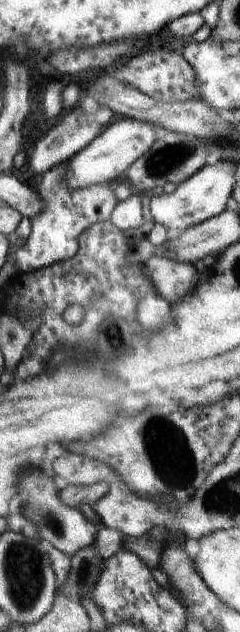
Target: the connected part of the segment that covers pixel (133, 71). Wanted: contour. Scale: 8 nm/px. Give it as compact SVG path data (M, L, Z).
M167 48L133 58L133 64L129 62L129 66L125 66L121 72L117 72L116 78L120 78L121 83L139 90L139 92L157 100L157 102L197 101L197 84L195 84L193 68L189 66L189 62L183 59L182 55L178 56Z

